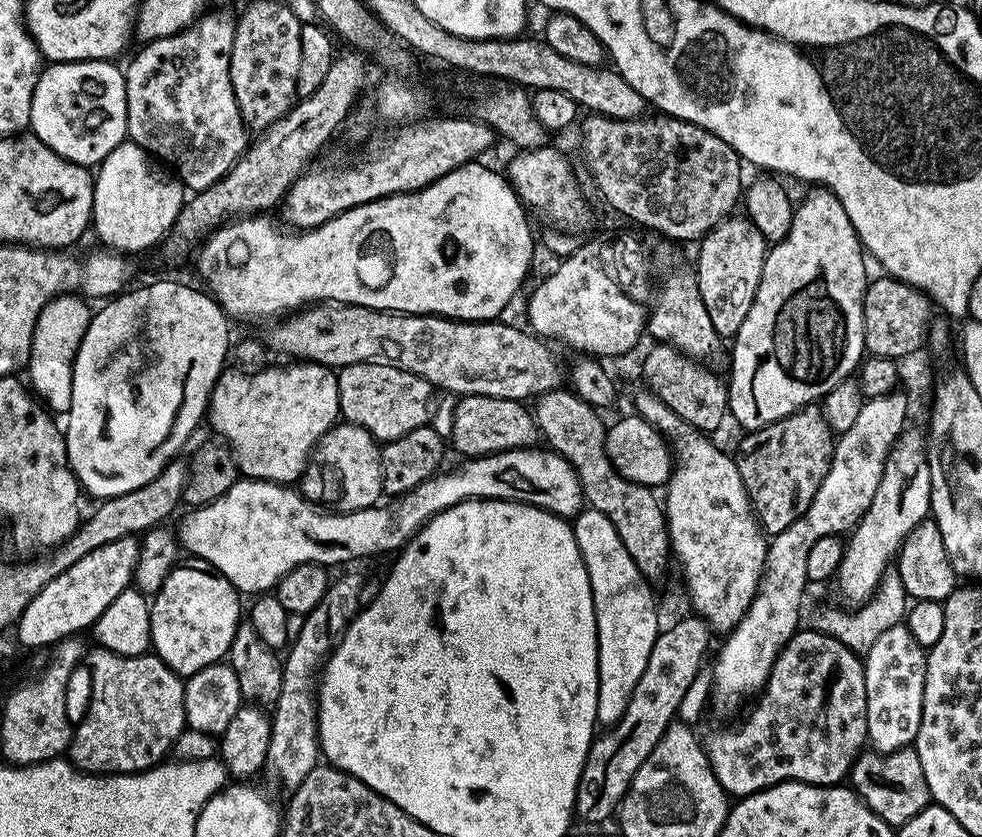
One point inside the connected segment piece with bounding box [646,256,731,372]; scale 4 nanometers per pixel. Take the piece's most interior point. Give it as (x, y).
(678, 318)

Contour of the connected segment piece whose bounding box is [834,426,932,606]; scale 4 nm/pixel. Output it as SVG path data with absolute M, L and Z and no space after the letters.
M908 426L892 443L882 470L882 482L878 482L878 490L874 490L874 502L870 502L864 517L847 537L844 557L834 575L834 584L840 587L845 605L861 606L872 598L910 530L929 519L931 506L928 441L923 431L920 433L918 429Z

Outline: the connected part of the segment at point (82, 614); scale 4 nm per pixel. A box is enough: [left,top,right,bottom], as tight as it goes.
[14,536,139,650]

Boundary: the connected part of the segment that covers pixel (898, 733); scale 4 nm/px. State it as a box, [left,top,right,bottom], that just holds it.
[863,622,926,752]

